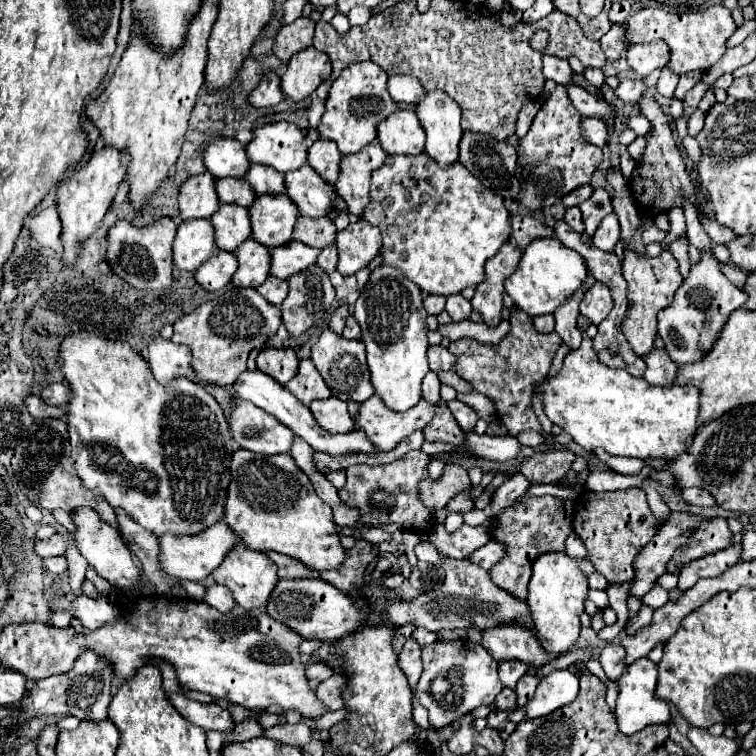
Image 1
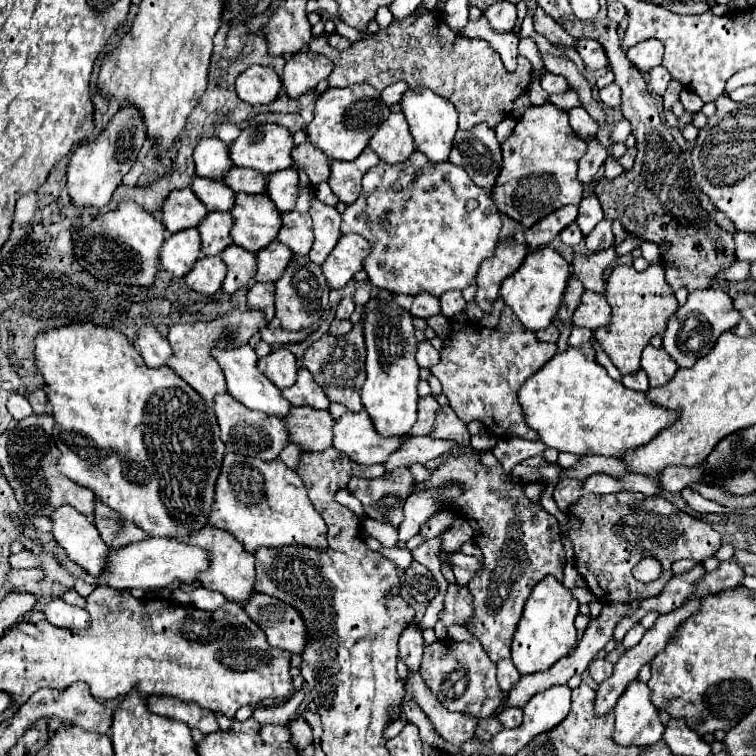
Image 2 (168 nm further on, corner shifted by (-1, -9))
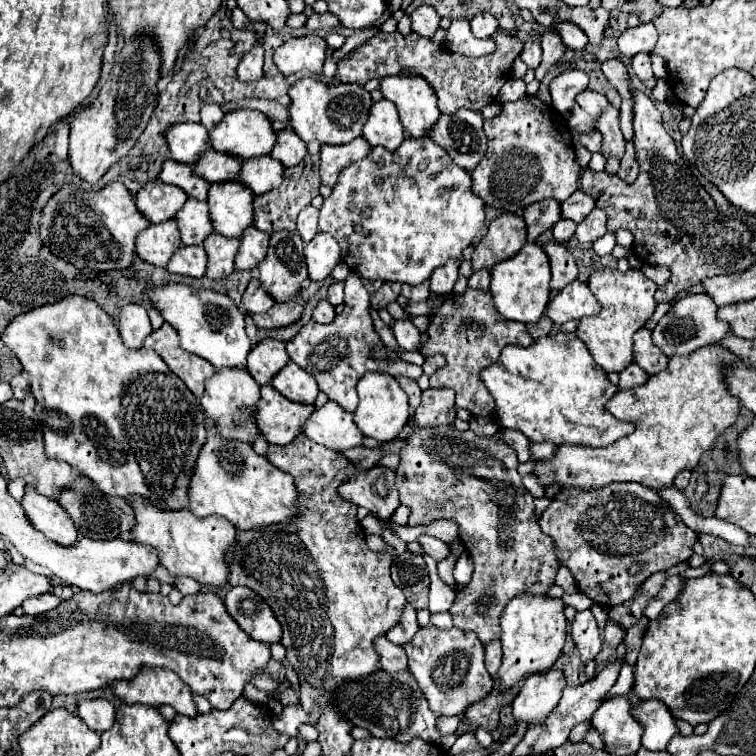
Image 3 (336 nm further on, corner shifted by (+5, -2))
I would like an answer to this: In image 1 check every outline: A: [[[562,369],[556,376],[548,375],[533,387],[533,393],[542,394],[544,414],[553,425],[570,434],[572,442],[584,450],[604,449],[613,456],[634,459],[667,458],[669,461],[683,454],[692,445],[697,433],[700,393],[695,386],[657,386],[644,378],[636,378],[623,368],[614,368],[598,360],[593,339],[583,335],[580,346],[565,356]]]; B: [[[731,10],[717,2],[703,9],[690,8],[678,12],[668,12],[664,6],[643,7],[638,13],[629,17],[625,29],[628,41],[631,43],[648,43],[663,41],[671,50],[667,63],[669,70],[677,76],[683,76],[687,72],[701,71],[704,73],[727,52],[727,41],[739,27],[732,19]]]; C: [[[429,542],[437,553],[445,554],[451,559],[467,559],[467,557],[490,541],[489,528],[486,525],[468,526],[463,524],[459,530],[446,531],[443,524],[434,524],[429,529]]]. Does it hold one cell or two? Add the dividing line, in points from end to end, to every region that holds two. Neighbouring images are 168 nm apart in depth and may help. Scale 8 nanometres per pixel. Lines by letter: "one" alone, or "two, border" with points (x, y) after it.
A: one
B: one
C: one

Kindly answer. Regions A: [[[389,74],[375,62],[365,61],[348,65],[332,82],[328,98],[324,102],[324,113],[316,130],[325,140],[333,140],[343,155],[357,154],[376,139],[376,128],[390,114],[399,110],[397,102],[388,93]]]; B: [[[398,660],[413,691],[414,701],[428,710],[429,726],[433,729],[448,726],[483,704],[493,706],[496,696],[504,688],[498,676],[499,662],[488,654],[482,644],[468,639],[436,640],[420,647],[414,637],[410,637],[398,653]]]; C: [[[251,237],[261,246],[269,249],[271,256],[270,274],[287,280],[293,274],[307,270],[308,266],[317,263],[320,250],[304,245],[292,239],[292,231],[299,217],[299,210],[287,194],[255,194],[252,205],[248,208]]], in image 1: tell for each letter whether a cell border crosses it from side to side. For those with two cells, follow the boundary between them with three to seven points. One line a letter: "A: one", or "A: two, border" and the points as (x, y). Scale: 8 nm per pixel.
A: one
B: two, border (421, 647), (421, 674), (415, 688), (412, 690)
C: two, border (291, 238), (285, 244), (269, 249)

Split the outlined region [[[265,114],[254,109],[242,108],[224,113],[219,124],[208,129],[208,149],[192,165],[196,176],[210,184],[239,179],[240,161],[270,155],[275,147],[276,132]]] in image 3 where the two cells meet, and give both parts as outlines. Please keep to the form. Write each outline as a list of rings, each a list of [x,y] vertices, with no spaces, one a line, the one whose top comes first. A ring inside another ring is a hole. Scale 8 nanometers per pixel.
[[[242,108],[226,112],[219,124],[208,129],[208,145],[217,152],[235,156],[240,161],[270,155],[276,141],[276,132],[271,123],[265,114],[254,109]]]
[[[209,146],[192,168],[196,176],[213,184],[239,179],[241,164],[235,156],[217,152]]]

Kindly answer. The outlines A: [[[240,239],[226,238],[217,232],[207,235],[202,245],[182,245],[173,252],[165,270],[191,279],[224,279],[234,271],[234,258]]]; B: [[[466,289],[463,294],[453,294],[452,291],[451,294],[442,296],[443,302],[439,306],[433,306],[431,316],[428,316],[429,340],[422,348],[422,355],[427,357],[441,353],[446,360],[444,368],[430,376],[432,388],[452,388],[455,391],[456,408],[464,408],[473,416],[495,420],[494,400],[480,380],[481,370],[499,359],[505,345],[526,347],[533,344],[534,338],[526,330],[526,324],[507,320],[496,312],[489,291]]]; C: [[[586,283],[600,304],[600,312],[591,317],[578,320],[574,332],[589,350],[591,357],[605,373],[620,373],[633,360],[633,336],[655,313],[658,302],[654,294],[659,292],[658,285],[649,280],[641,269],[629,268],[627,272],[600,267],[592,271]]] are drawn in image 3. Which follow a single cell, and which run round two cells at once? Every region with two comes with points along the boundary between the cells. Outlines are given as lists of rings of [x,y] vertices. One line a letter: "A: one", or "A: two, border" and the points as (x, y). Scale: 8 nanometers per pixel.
A: two, border (202, 245), (207, 258), (204, 276)
B: one
C: one

